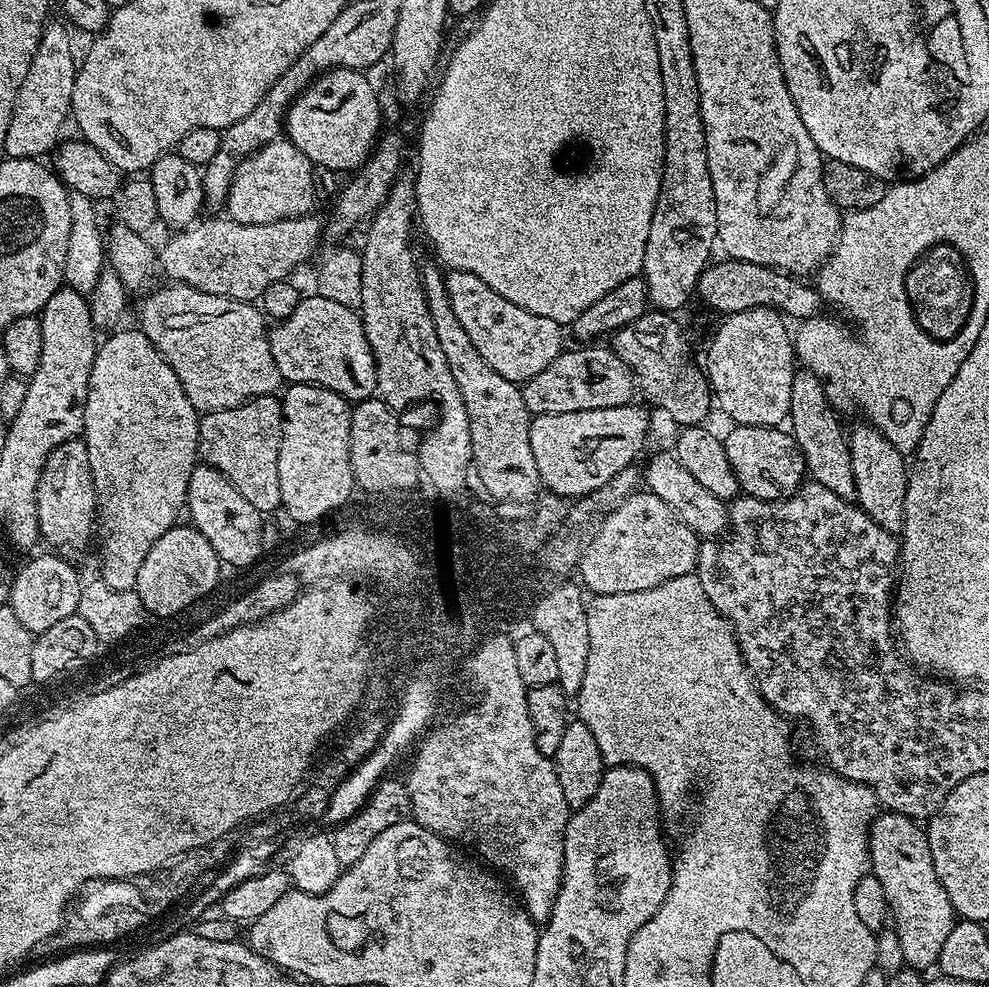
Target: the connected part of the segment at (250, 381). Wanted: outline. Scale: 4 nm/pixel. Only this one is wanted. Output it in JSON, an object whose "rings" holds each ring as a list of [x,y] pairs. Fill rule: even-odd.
{"rings":[[[183,282],[167,286],[169,288],[150,293],[141,302],[138,328],[173,368],[174,374],[178,374],[178,382],[182,382],[182,390],[186,390],[186,398],[190,398],[190,406],[194,406],[197,413],[230,410],[256,396],[273,395],[275,388],[281,387],[280,371],[268,341],[270,332],[267,327],[264,329],[266,317],[255,303],[211,296]]]}

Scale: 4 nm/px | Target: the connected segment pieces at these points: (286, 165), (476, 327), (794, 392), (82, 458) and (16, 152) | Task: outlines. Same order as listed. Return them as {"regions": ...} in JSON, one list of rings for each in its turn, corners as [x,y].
{"regions":[[[[287,138],[271,140],[257,148],[251,156],[243,157],[236,165],[236,172],[232,175],[232,184],[228,187],[226,201],[227,215],[239,224],[265,224],[279,220],[293,220],[296,216],[306,216],[313,211],[312,204],[317,203],[314,187],[311,182],[313,165]]],[[[449,271],[444,285],[450,294],[450,306],[454,306],[458,322],[462,322],[462,330],[470,334],[470,342],[474,342],[478,354],[482,354],[502,378],[513,382],[529,380],[534,374],[542,374],[542,370],[560,356],[565,344],[560,333],[562,325],[558,322],[530,314],[530,310],[522,310],[522,306],[514,306],[514,302],[502,298],[502,294],[486,286],[486,282],[472,272]]],[[[798,370],[790,386],[790,435],[795,440],[800,453],[804,455],[804,467],[807,475],[815,483],[826,486],[838,494],[838,498],[852,502],[856,500],[856,483],[852,469],[852,449],[846,428],[840,425],[837,413],[828,401],[824,385],[817,376],[807,370]]],[[[83,439],[62,442],[46,458],[42,474],[38,478],[36,495],[38,526],[43,543],[55,550],[65,560],[75,561],[79,552],[88,548],[88,539],[93,539],[94,525],[97,523],[97,500],[94,478],[91,476],[90,456]]],[[[49,23],[40,36],[40,45],[30,62],[30,70],[26,70],[26,78],[16,95],[10,126],[6,130],[6,146],[2,149],[5,157],[14,160],[40,158],[43,152],[51,153],[61,139],[64,119],[67,121],[70,116],[78,60],[72,57],[69,29],[60,24]]]]}

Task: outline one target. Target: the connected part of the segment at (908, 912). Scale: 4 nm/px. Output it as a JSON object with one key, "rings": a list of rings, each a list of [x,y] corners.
{"rings":[[[881,811],[870,825],[868,851],[870,853],[871,875],[878,877],[886,890],[886,902],[890,913],[891,923],[898,934],[898,942],[902,942],[904,963],[909,968],[925,970],[937,963],[942,954],[942,942],[950,935],[954,923],[952,903],[946,890],[940,884],[938,870],[934,870],[934,858],[930,854],[928,833],[920,828],[915,819],[901,816],[898,812]]]}

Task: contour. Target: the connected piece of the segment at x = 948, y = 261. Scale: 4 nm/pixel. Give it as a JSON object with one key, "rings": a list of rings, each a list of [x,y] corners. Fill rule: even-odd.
{"rings":[[[939,244],[913,265],[905,280],[905,293],[914,306],[914,318],[925,335],[935,340],[949,340],[968,321],[972,308],[973,287],[964,258],[952,245]],[[928,256],[928,257],[927,257]]]}

